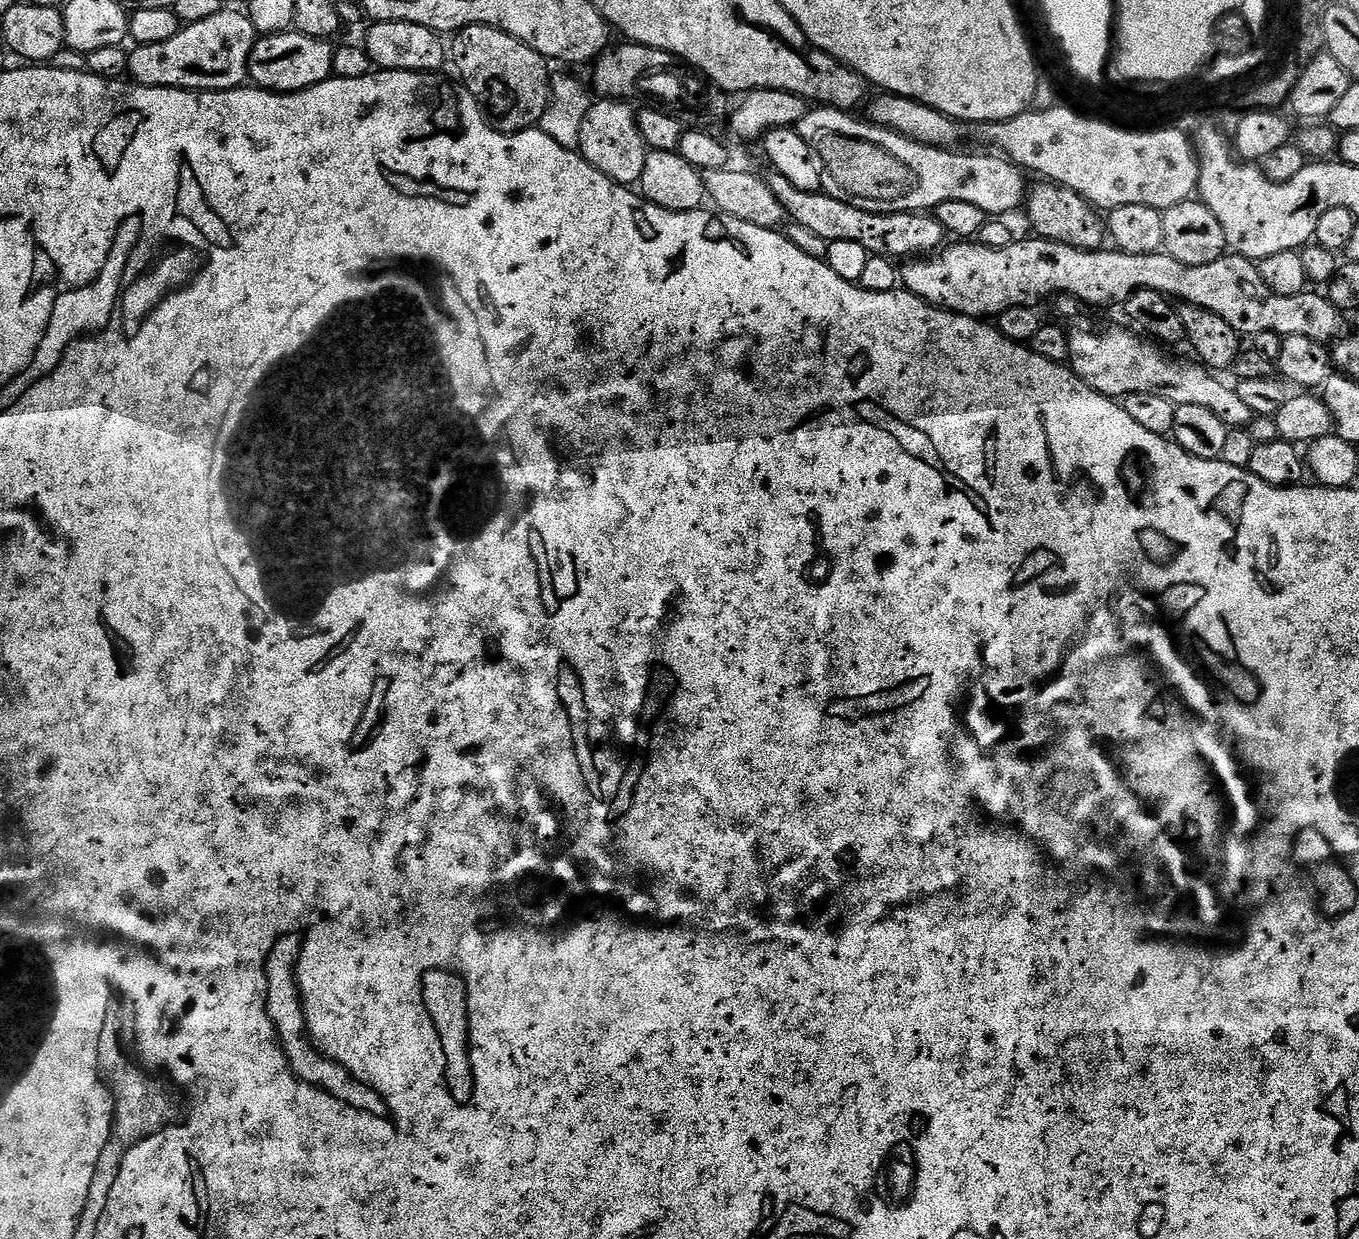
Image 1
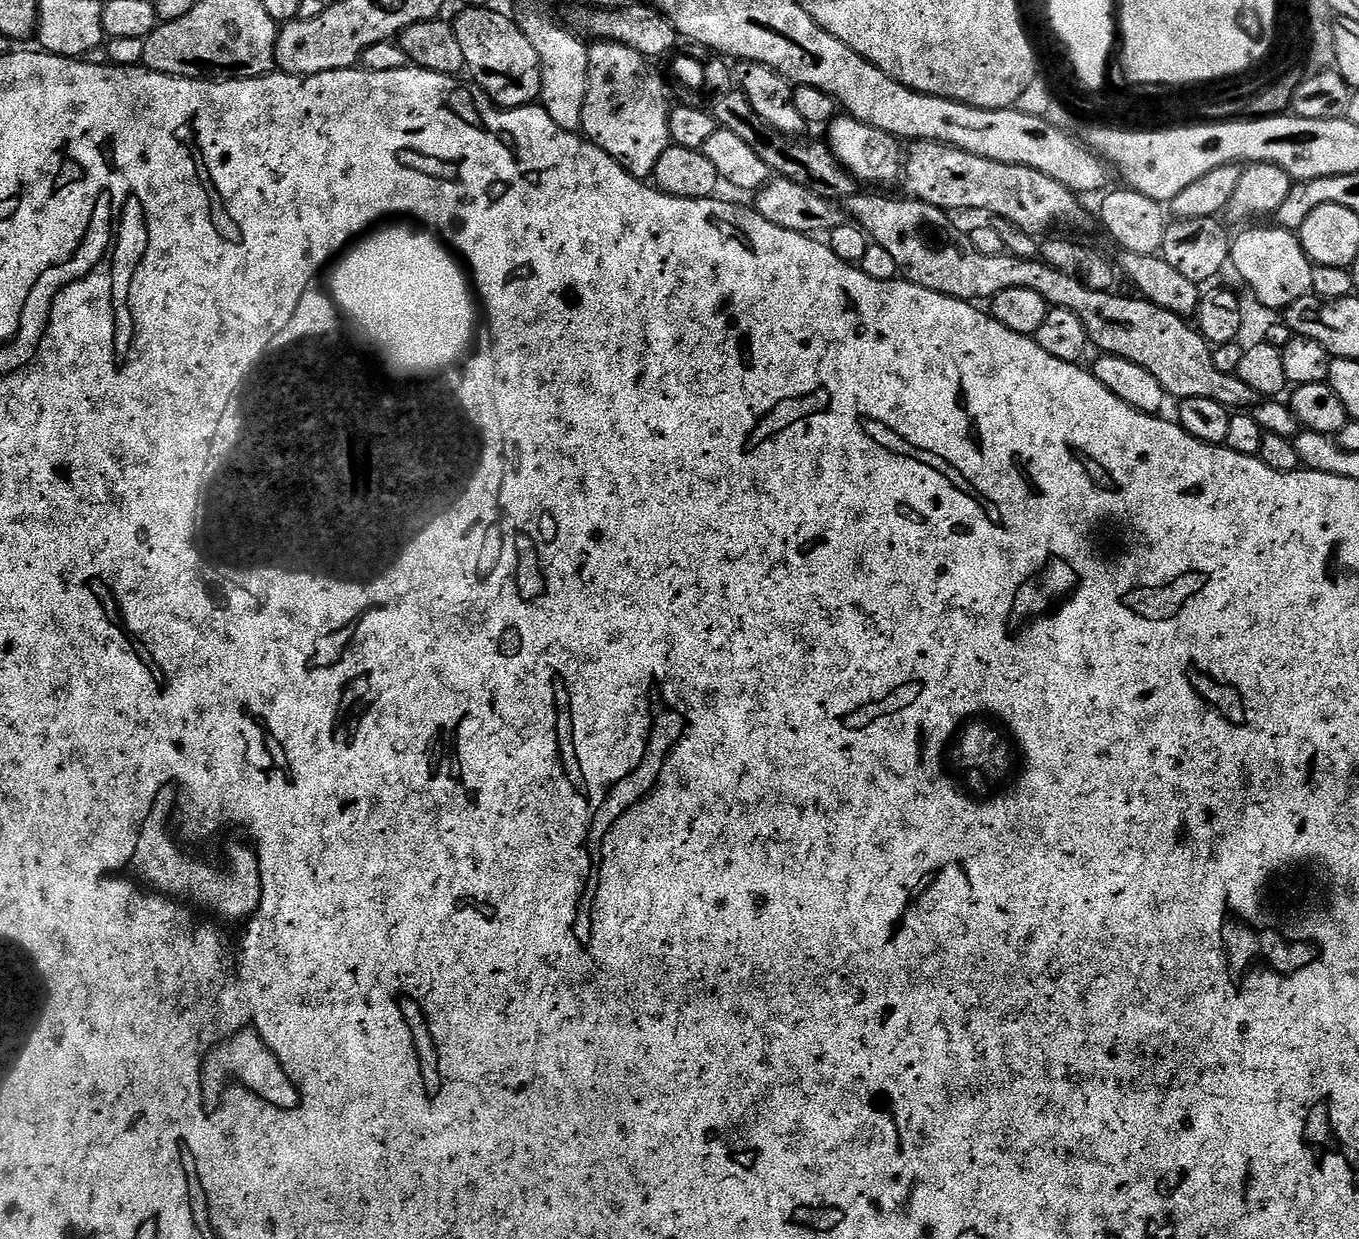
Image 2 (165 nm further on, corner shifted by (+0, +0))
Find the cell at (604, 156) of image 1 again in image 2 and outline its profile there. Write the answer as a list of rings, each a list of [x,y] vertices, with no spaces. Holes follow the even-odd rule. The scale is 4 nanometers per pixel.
[[[613,40],[596,42],[588,49],[590,78],[586,102],[582,102],[583,135],[610,158],[614,158],[636,180],[647,181],[658,158],[672,144],[668,126],[668,92],[664,80],[651,68],[649,57]]]

